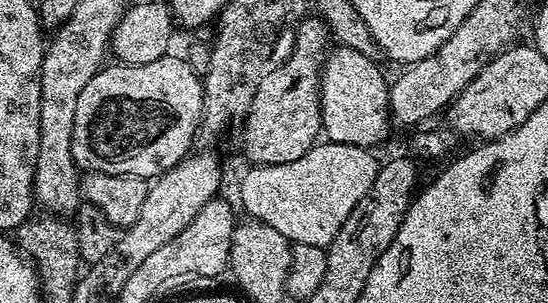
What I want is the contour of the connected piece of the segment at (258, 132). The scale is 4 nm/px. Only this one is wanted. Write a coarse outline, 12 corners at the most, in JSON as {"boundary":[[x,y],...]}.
{"boundary":[[301,18],[289,59],[242,120],[253,164],[295,161],[321,138],[330,32]]}

